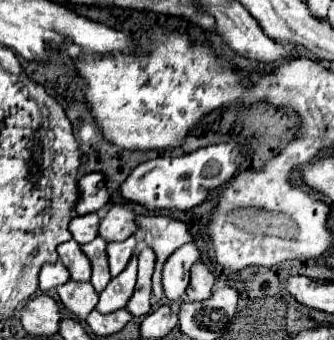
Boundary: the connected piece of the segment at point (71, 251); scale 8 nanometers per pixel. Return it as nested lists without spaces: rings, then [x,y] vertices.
[[[68,240],[64,244],[58,246],[58,254],[62,264],[70,270],[72,280],[80,280],[80,282],[88,282],[90,274],[92,274],[92,266],[88,256],[82,252],[80,244],[76,240]]]

